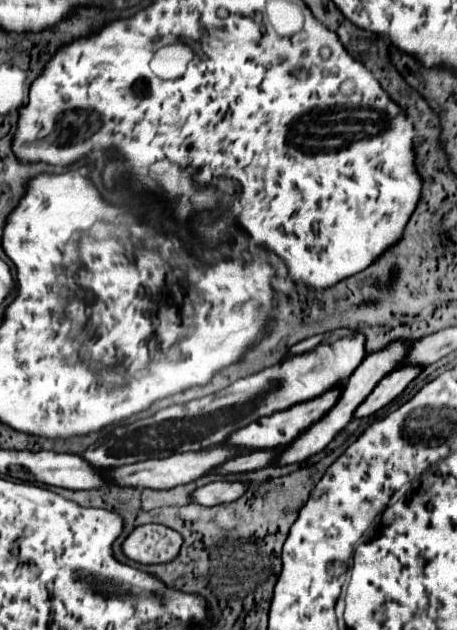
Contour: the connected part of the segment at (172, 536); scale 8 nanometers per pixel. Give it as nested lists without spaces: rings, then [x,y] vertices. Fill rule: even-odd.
[[[143,524],[121,544],[123,554],[139,564],[163,564],[179,554],[181,534],[161,524]]]

